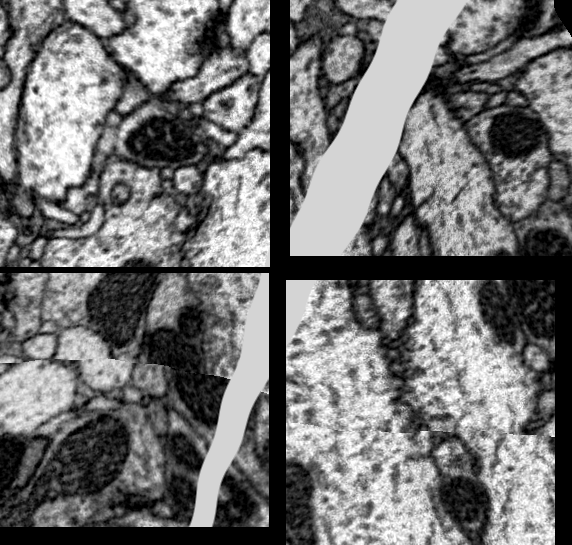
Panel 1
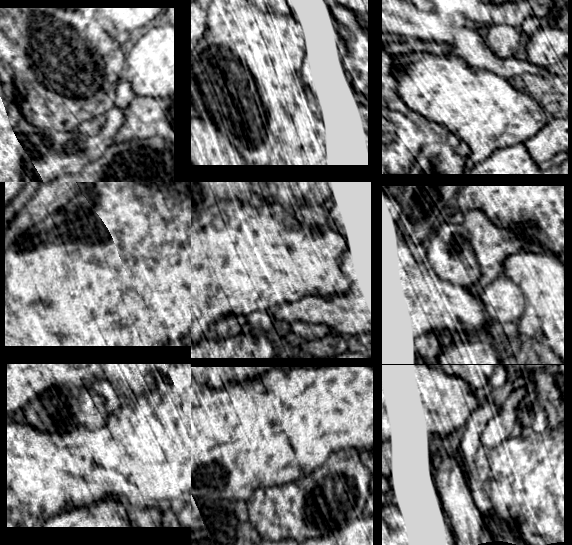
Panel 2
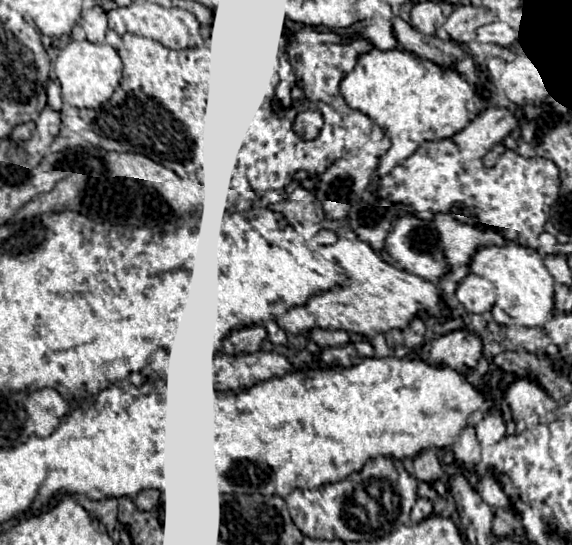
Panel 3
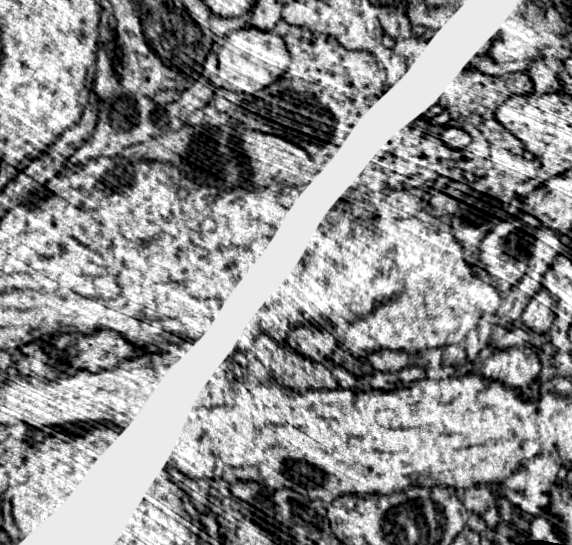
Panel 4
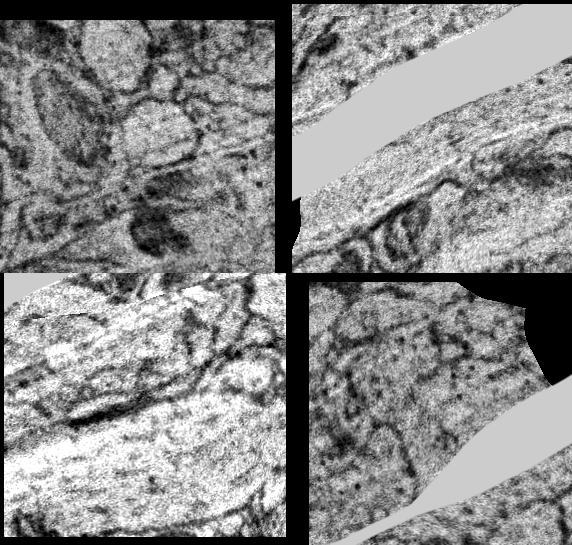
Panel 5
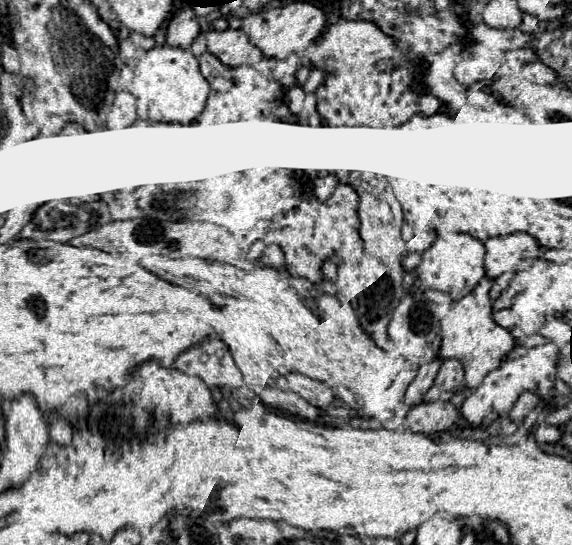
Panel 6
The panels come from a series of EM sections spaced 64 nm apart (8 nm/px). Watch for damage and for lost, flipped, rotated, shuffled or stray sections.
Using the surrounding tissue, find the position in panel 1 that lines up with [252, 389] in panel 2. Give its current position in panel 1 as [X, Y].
[428, 242]

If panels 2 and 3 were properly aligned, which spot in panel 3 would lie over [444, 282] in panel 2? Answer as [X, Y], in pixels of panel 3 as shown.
[415, 278]

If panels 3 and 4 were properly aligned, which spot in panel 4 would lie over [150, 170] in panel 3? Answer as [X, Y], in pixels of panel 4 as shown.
[281, 152]

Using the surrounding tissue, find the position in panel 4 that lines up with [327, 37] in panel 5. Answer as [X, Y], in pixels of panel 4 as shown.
[37, 196]

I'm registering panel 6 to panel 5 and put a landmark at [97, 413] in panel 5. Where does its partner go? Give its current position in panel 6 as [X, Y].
[288, 409]

